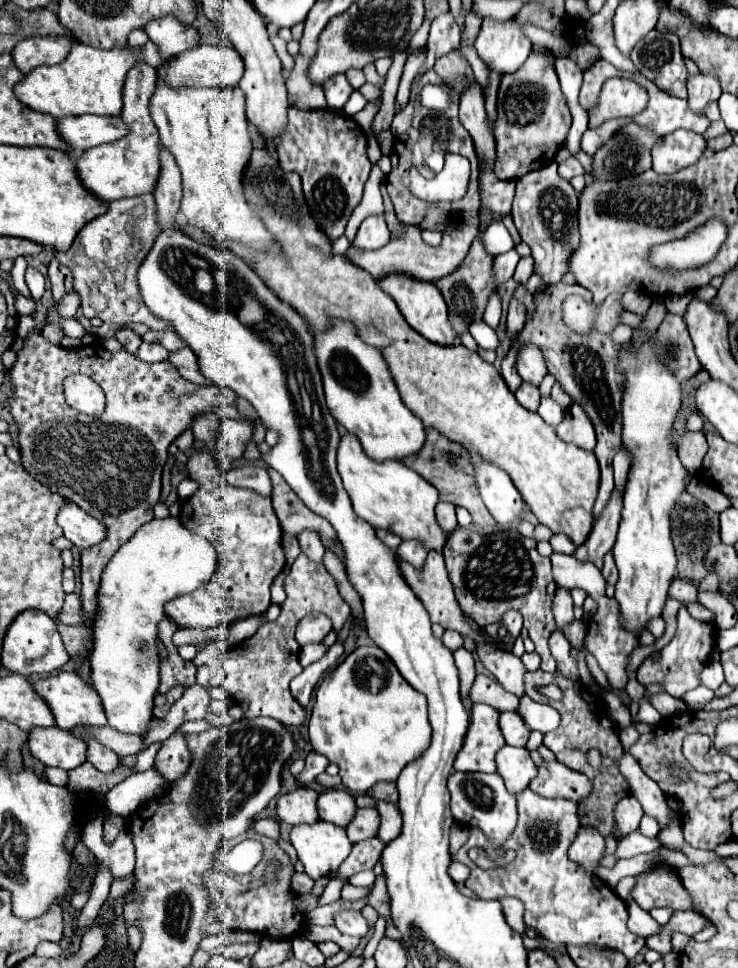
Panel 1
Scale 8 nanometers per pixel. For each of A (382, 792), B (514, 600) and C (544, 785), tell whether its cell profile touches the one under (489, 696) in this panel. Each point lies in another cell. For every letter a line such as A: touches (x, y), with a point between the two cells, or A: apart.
A: apart
B: apart
C: apart

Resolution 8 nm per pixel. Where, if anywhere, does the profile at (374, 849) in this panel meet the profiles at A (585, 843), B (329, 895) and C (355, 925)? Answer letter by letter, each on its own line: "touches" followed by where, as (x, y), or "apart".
A: apart
B: touches (342, 875)
C: apart

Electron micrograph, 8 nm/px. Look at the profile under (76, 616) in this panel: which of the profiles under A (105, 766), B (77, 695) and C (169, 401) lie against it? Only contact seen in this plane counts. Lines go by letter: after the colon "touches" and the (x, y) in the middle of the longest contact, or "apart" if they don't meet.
A: apart
B: apart
C: touches (83, 609)

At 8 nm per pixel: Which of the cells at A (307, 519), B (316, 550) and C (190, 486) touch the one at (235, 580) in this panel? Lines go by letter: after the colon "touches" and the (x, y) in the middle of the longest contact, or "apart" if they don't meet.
A: touches (276, 515)
B: apart
C: touches (195, 491)

